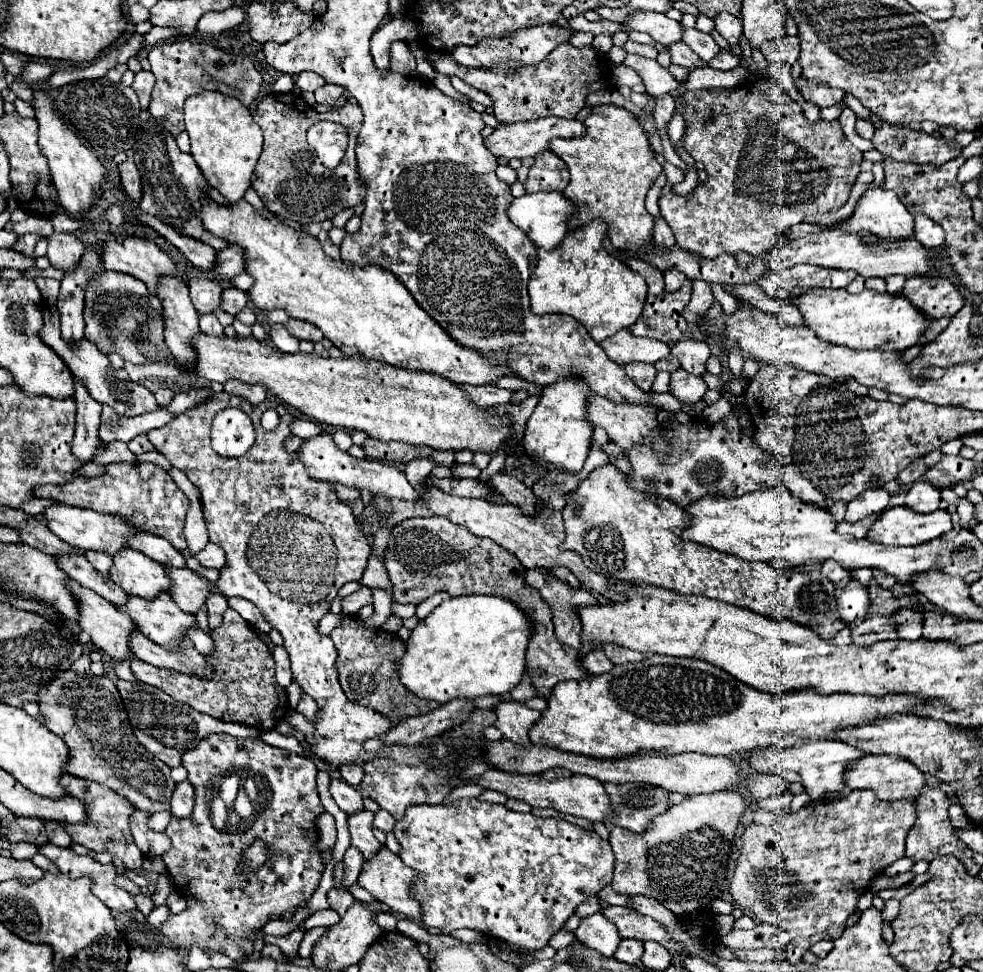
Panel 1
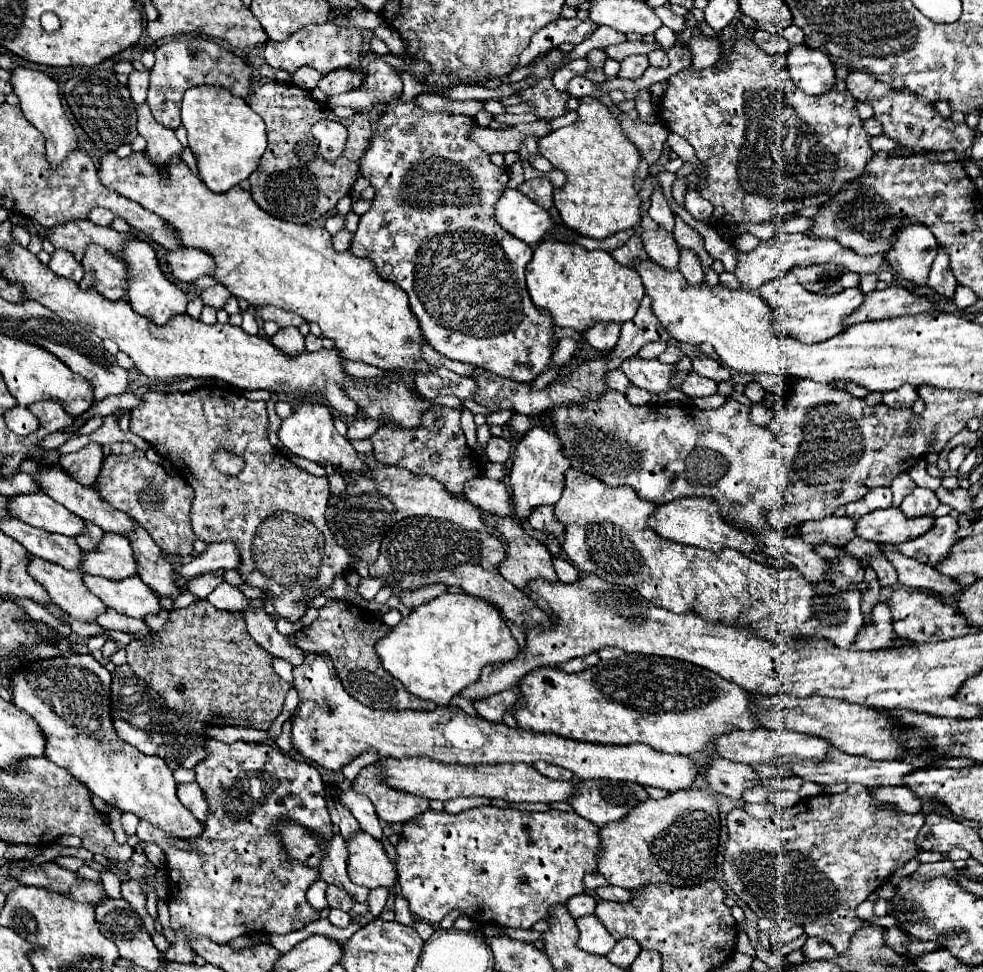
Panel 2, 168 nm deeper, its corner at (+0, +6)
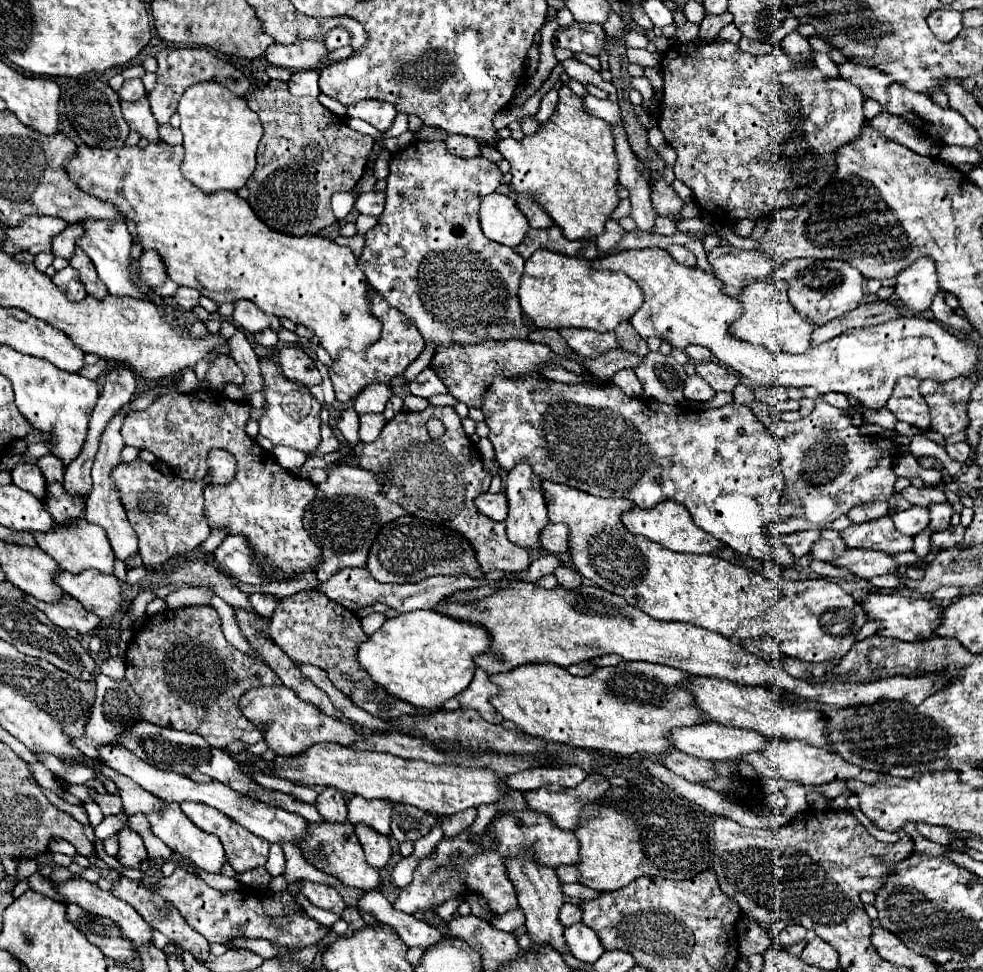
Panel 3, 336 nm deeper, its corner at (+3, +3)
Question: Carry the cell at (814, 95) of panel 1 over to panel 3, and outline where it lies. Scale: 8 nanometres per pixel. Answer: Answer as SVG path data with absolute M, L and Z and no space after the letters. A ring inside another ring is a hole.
M790 32L784 40L784 48L788 50L788 54L792 58L800 58L800 60L810 60L814 56L814 50L808 44L808 38L798 34L798 32Z

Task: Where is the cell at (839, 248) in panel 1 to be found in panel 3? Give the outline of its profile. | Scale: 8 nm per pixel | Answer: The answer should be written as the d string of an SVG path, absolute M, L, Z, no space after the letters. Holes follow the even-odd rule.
M716 246L706 252L714 276L724 284L724 292L732 298L754 280L766 280L772 276L774 260L756 250L738 250L734 246Z

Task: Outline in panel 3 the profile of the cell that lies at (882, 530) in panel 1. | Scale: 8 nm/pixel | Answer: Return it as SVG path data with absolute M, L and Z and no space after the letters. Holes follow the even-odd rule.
M890 516L870 520L864 524L852 524L850 528L840 532L840 538L848 548L866 548L866 550L878 550L886 554L898 554L912 550L914 538L900 534Z

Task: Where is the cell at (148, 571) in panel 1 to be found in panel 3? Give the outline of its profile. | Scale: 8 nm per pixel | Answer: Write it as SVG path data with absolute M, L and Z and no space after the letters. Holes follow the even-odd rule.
M76 520L76 524L56 524L56 528L52 528L52 532L32 532L32 536L36 536L36 544L48 554L52 556L62 570L78 574L86 568L94 568L102 574L112 574L114 570L114 552L108 544L108 538L104 534L104 530L96 524L88 524L86 520Z

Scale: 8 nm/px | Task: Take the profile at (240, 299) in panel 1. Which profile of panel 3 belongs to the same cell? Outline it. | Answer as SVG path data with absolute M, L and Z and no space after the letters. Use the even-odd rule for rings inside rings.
M178 288L174 294L174 302L184 308L184 310L192 310L200 300L200 292L192 290L192 288Z

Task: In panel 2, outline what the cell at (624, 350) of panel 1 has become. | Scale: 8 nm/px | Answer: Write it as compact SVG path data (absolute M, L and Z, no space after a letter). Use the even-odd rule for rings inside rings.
M599 323L583 333L587 343L599 351L615 349L619 335L621 335L621 325L615 325L615 323Z

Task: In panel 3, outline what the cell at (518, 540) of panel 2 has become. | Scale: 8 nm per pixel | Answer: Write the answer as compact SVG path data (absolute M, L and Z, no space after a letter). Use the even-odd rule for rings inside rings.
M428 406L424 412L400 412L382 428L380 436L366 444L358 442L352 446L352 456L360 468L374 472L382 482L382 492L386 500L404 506L408 514L416 514L426 520L444 524L460 532L470 540L482 572L504 570L504 572L524 572L528 562L528 550L512 544L506 538L506 524L494 522L478 512L474 498L484 494L490 486L492 476L482 468L482 458L472 440L466 436L460 416L452 406ZM438 418L446 432L440 438L432 438L426 430L426 422Z

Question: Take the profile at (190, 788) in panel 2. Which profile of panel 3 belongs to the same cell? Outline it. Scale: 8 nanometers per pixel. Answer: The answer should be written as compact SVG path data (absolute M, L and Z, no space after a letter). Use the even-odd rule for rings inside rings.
M184 802L180 804L182 812L204 832L212 832L220 838L220 842L224 844L226 850L226 858L230 862L230 866L234 868L234 872L246 872L246 870L254 870L258 866L264 866L268 860L268 848L270 844L266 840L260 840L258 836L252 836L244 826L236 824L232 818L224 816L222 812L216 812L216 808L208 808L206 804L198 804L198 802Z

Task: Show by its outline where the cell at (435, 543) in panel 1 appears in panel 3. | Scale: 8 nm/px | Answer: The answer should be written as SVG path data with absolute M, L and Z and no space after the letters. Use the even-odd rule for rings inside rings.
M400 516L380 528L376 540L372 542L366 560L366 570L378 582L388 582L388 584L406 584L406 582L414 584L436 574L446 574L446 576L468 574L472 578L482 578L482 570L478 568L476 554L464 536L436 522L428 522L416 516Z

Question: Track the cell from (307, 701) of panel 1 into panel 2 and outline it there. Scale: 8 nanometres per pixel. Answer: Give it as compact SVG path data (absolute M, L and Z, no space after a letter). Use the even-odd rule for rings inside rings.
M273 659L273 669L275 669L275 673L281 677L281 679L285 679L287 683L293 683L293 675L291 675L291 663L289 661L283 661L283 659Z

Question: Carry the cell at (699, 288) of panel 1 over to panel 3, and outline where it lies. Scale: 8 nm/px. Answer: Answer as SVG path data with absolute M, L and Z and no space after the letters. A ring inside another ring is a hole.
M668 246L668 254L684 266L696 266L696 256L684 246Z

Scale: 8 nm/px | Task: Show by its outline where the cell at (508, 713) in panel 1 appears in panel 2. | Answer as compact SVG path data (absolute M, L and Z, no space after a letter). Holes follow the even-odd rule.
M507 689L507 691L501 691L499 695L491 695L487 699L475 701L475 709L487 721L501 723L503 721L503 713L509 711L515 705L515 701L517 701L517 693L513 689Z

